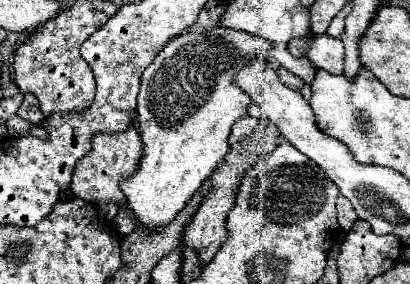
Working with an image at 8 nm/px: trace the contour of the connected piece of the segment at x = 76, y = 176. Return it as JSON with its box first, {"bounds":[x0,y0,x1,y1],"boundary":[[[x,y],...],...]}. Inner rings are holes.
{"bounds":[69,124,143,204],"boundary":[[[129,124],[129,128],[125,132],[93,136],[91,150],[73,168],[69,188],[73,190],[73,194],[77,198],[89,200],[91,204],[111,202],[111,200],[117,204],[123,204],[119,182],[137,170],[137,164],[141,160],[141,150],[143,150],[143,144],[141,144],[139,132],[133,124]]]}

